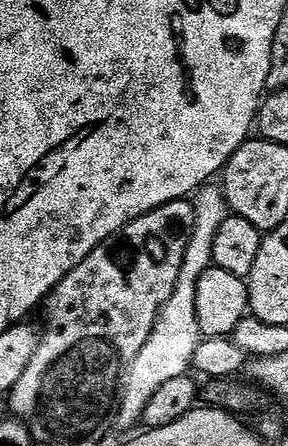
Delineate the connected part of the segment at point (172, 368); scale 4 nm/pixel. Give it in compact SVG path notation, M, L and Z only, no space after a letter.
M208 183L194 194L195 226L189 239L189 247L185 251L185 259L181 263L181 275L177 279L177 287L173 287L173 295L159 308L159 318L141 351L137 351L137 359L127 368L121 382L119 398L118 428L131 429L138 426L143 419L145 407L149 407L149 399L157 395L157 390L172 379L188 376L193 363L193 351L197 351L201 340L197 323L197 283L206 269L212 268L213 239L217 239L217 231L221 231L221 223L229 216L227 200L218 184Z

